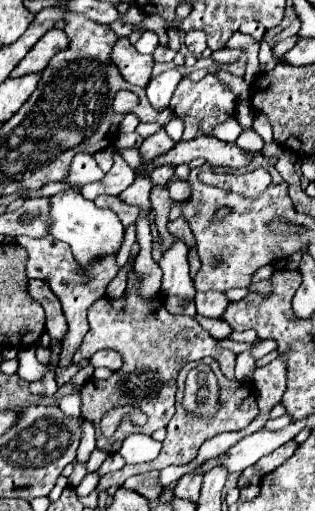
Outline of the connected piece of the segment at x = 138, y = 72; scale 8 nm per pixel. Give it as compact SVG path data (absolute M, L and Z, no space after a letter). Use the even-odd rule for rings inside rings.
M119 38L113 48L113 62L117 64L121 76L135 86L145 88L151 80L153 56L143 56L135 50L129 38Z

